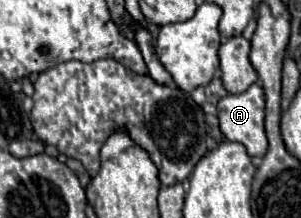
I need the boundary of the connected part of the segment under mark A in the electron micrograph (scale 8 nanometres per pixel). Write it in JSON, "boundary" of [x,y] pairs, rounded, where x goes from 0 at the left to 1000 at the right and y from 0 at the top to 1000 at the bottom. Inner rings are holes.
{"boundary":[[[834,390],[794,436],[748,436],[728,482],[728,583],[761,647],[807,656],[834,720],[887,702],[880,628],[880,417],[867,390]]]}

